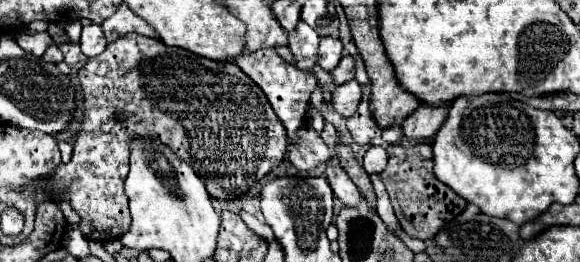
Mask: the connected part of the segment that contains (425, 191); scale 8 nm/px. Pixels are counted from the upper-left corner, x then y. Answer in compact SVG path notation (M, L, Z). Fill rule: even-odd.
M390 144L388 156L390 156L388 166L380 174L380 180L384 182L386 190L394 190L390 200L394 204L394 212L398 216L402 230L408 236L420 238L424 242L432 240L444 228L444 224L448 224L452 218L456 218L456 214L460 214L466 208L466 200L460 198L456 192L452 192L434 176L430 144L416 146Z

